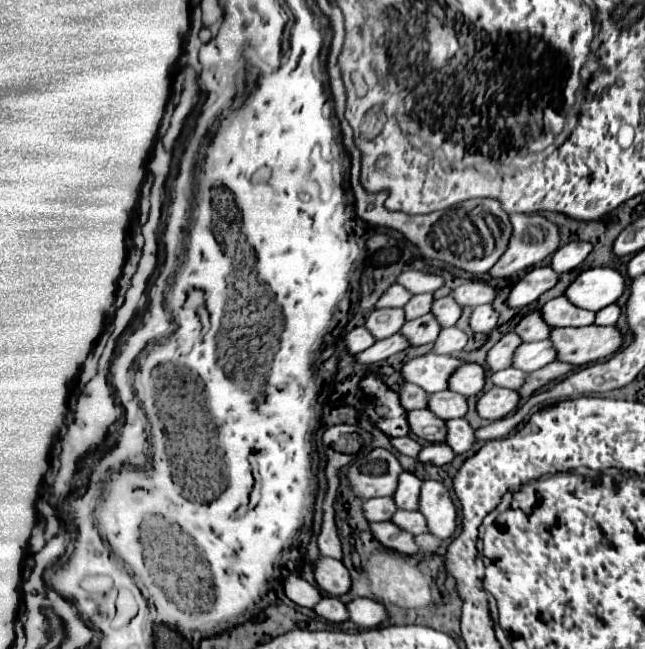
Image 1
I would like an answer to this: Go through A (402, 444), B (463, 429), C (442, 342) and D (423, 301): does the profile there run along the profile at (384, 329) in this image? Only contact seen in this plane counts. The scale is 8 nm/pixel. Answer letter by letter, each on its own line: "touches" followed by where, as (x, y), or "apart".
A: apart
B: apart
C: apart
D: touches (404, 313)

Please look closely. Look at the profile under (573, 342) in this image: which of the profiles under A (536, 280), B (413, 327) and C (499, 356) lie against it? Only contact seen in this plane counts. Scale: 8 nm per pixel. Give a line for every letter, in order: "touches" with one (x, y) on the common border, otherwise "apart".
A: apart
B: apart
C: apart

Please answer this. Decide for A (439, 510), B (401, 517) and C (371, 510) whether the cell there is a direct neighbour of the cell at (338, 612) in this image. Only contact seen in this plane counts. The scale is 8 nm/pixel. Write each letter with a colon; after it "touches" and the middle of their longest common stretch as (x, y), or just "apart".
A: apart
B: apart
C: apart

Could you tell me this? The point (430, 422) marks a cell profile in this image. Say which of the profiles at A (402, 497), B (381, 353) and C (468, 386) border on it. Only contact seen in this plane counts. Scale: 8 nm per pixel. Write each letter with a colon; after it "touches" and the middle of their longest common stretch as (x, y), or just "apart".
A: apart
B: apart
C: apart

